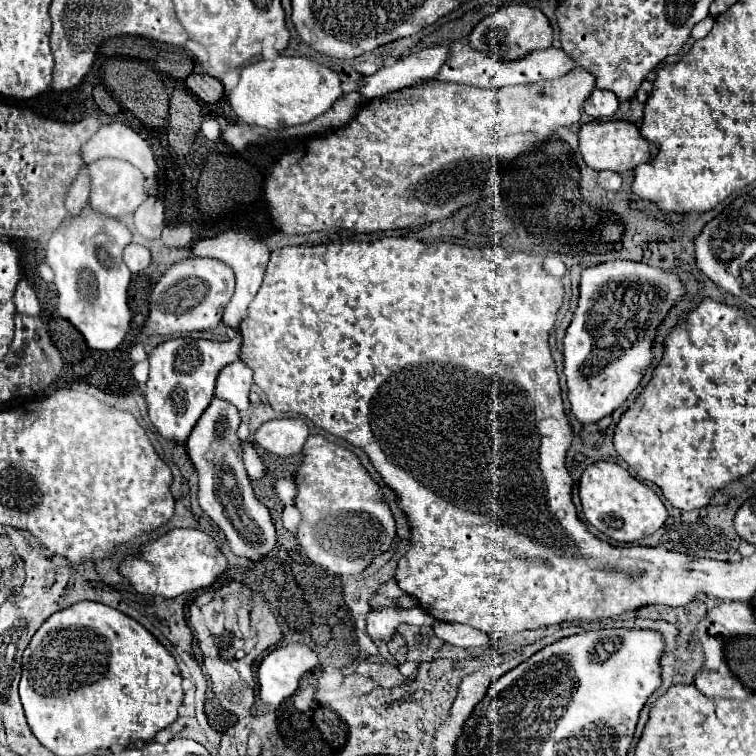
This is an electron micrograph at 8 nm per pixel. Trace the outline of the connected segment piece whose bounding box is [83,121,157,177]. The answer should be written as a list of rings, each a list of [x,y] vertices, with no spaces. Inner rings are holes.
[[[113,121],[107,125],[101,125],[95,137],[91,137],[83,145],[83,161],[91,163],[101,157],[117,157],[117,159],[127,159],[131,165],[141,169],[147,177],[157,171],[155,157],[147,145],[147,141],[131,129],[127,123]],[[147,147],[147,149],[139,149]]]

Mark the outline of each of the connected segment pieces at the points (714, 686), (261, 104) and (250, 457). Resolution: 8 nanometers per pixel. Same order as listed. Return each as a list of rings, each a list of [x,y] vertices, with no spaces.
[[[703,669],[695,675],[695,687],[713,699],[747,699],[747,689],[731,673],[719,673]]]
[[[277,57],[273,61],[261,59],[251,65],[245,65],[241,69],[241,79],[239,79],[237,87],[233,87],[229,91],[229,103],[231,103],[233,111],[237,113],[237,117],[243,119],[245,123],[267,127],[267,129],[309,123],[315,117],[319,117],[321,113],[325,113],[327,109],[331,109],[331,105],[341,97],[343,97],[343,91],[341,91],[339,75],[333,69],[329,69],[317,61],[311,61],[307,57]]]
[[[243,443],[243,463],[253,481],[259,481],[265,477],[265,465],[259,459],[259,455],[255,453],[255,449],[251,447],[251,443]]]

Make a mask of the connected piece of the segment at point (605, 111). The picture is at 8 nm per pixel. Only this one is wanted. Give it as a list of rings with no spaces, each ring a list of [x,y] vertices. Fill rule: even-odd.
[[[593,89],[593,95],[585,101],[583,109],[585,109],[587,115],[591,115],[595,119],[609,119],[609,117],[613,117],[617,113],[619,99],[611,91]]]

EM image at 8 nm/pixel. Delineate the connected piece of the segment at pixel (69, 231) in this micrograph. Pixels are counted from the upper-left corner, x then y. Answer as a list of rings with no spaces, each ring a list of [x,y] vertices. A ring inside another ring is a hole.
[[[89,207],[63,223],[47,241],[47,263],[55,271],[59,293],[59,317],[67,319],[95,351],[117,349],[131,327],[133,315],[127,303],[131,277],[121,257],[127,243],[131,243],[131,231],[123,223]]]

